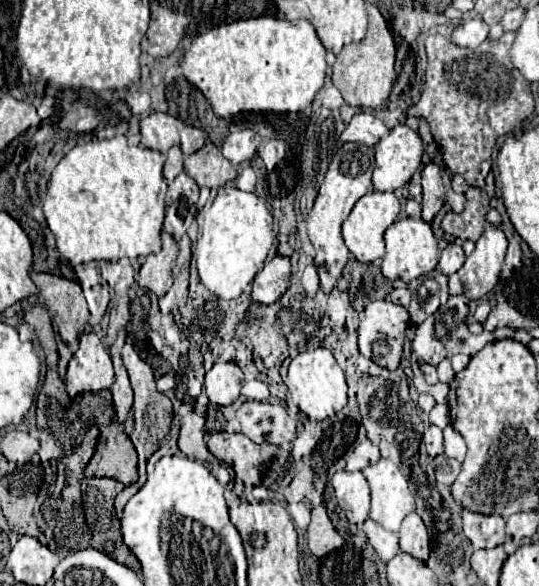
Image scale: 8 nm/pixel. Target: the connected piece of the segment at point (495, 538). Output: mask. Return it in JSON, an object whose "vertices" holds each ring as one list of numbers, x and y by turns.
{"vertices":[[462,509,464,535,470,539,474,549,496,547,504,541,504,519,502,515,482,515]]}

